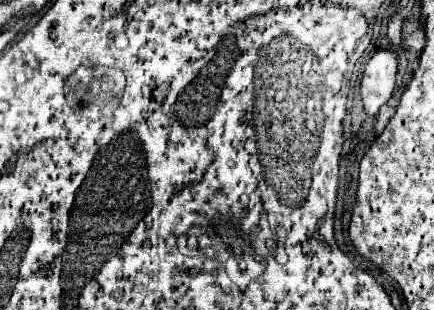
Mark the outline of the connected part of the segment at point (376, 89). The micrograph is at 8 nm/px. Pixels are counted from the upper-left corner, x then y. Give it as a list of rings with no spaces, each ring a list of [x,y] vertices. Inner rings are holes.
[[[389,49],[377,51],[365,65],[365,73],[361,79],[361,97],[369,115],[377,115],[379,107],[385,105],[391,97],[395,89],[397,65],[397,55]]]

